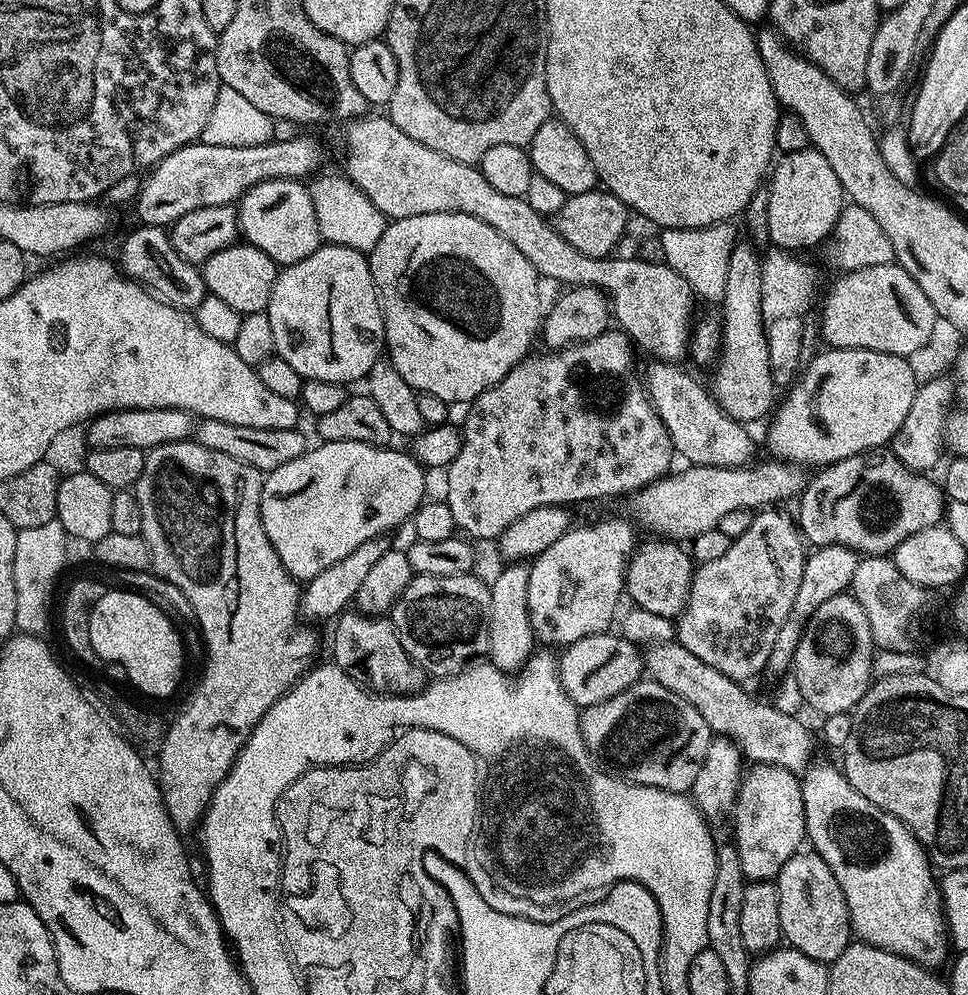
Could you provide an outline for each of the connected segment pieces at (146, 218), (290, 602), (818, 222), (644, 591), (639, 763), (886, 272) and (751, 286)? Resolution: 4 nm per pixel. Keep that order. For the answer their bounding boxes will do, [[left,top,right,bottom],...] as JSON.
[[134,136,324,226],[134,438,316,834],[766,146,846,250],[626,538,694,619],[582,678,714,794],[820,262,938,358],[714,242,773,422]]

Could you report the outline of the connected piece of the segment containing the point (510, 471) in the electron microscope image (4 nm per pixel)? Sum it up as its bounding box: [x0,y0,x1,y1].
[446,330,674,542]

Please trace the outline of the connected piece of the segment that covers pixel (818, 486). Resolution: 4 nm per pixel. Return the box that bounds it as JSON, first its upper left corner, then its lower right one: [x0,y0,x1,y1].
[798,450,946,557]

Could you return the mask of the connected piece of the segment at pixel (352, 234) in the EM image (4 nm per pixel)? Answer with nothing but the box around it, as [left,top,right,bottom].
[310,175,386,254]

